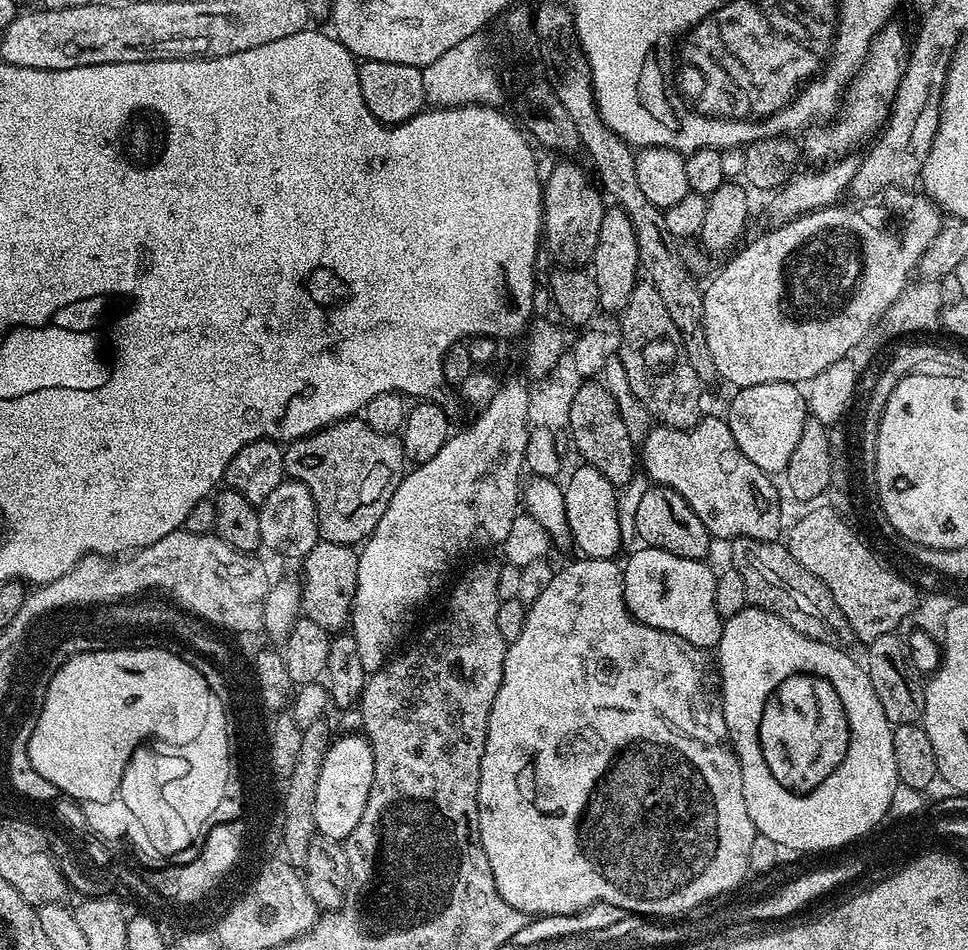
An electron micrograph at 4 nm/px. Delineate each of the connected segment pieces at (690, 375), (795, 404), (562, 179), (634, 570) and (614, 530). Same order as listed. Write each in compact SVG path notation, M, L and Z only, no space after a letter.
M638 282L632 293L630 302L620 314L620 340L618 336L618 359L623 364L623 370L626 371L627 385L631 392L640 402L642 402L645 411L658 418L661 425L670 428L686 430L694 427L702 418L702 391L704 385L699 380L696 370L693 369L688 356L684 350L681 335L658 290L651 282Z
M766 382L758 386L741 388L735 395L726 413L726 419L734 434L734 442L738 442L738 450L742 450L742 454L746 454L746 458L750 458L750 462L754 462L754 466L758 466L764 472L783 473L790 462L790 456L794 454L794 448L798 446L798 438L802 438L804 425L810 419L808 408L803 402L802 395L799 394L797 385L786 382Z
M558 164L545 177L543 183L544 230L542 233L546 252L560 266L584 266L592 259L598 246L598 232L602 230L602 218L606 200L599 187L576 164Z
M640 546L628 561L623 561L622 571L624 601L628 613L635 620L670 634L678 634L678 638L686 638L686 642L705 650L719 645L724 620L714 602L717 573L712 572L708 562L678 558L678 554L670 554L666 550Z
M581 463L568 476L568 484L563 485L566 520L571 543L581 548L589 560L611 560L622 546L616 500L618 490L607 478L590 465Z

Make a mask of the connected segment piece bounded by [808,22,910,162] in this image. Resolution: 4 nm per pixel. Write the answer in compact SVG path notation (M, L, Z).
M889 22L873 38L867 60L843 93L842 107L838 115L825 126L811 129L812 137L808 140L808 148L812 151L814 159L820 160L819 162L831 162L851 157L852 151L859 144L867 145L887 125L898 82L902 82L902 74L908 65L909 51L910 36L907 36L896 22Z

